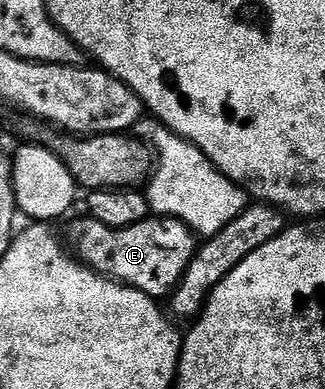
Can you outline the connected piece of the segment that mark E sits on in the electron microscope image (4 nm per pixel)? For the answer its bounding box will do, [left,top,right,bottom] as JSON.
[67,216,198,300]

